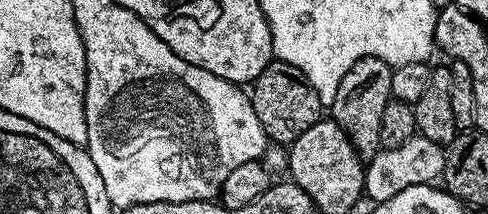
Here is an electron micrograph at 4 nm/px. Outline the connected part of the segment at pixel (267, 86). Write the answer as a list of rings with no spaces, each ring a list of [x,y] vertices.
[[[274,59],[267,65],[262,75],[258,75],[256,80],[251,82],[250,96],[254,115],[258,115],[258,123],[262,123],[264,134],[268,136],[269,142],[280,147],[291,146],[292,142],[298,139],[298,135],[302,135],[302,131],[309,129],[322,117],[322,102],[318,99],[314,87],[310,87],[298,67],[285,61]]]

